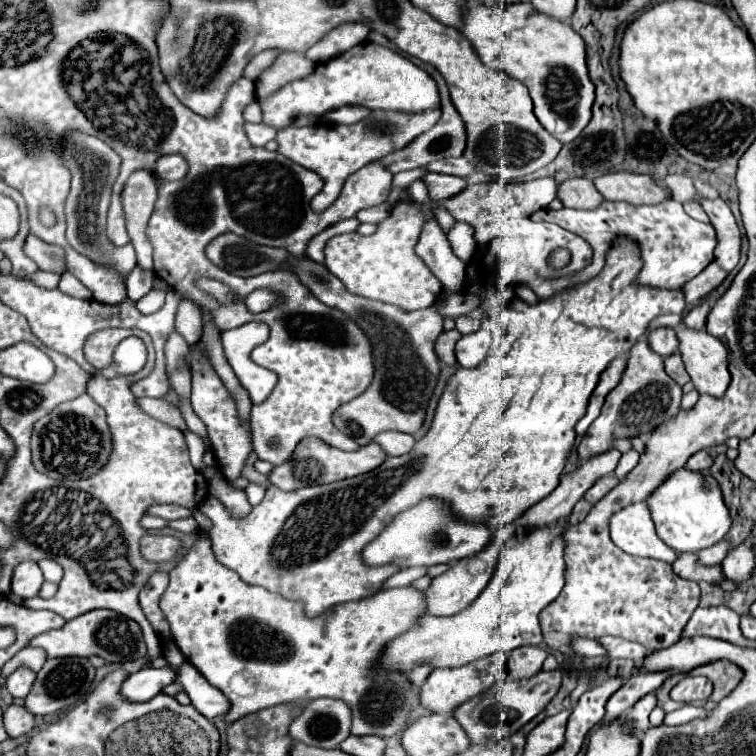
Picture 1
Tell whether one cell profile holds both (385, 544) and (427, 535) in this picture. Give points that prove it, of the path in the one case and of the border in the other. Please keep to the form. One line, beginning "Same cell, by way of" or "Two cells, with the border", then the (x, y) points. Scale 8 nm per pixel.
Same cell, by way of (407, 535)

